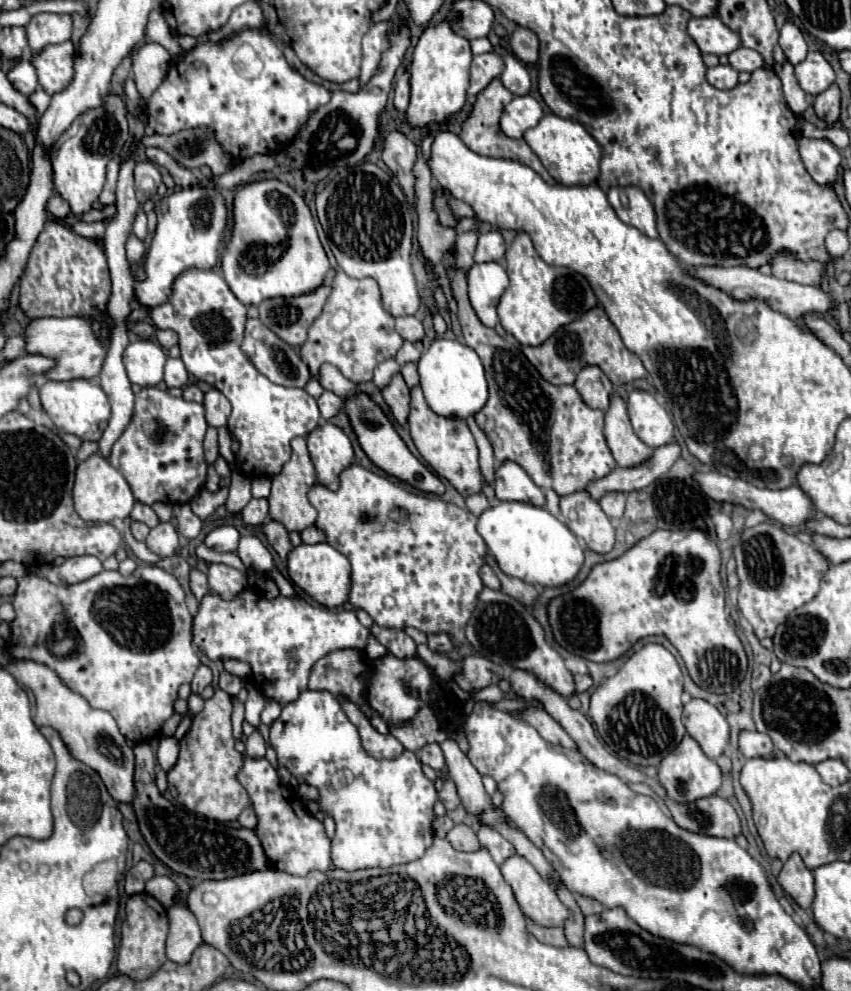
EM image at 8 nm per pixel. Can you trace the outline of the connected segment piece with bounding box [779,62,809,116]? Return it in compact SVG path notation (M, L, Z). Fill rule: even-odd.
M789 62L783 64L783 72L779 74L781 82L783 82L783 92L785 92L785 100L789 104L789 108L801 116L805 114L805 110L809 108L809 98L807 94L799 88L799 84L795 82L795 76L793 76L793 66Z

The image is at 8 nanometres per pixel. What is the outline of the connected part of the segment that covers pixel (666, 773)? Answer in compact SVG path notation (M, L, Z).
M687 734L681 740L681 744L661 760L657 780L665 788L669 800L679 802L679 804L689 804L691 800L699 800L703 796L713 796L719 790L719 786L721 786L721 770L713 760L709 760L703 754L699 744Z

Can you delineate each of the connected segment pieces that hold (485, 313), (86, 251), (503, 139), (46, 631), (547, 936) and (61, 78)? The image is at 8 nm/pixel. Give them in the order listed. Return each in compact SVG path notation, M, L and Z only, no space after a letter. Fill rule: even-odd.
M499 262L473 264L467 272L467 278L469 278L469 298L477 318L485 326L495 328L495 324L499 322L497 302L509 284L505 268Z
M57 220L47 222L31 250L29 264L21 278L19 302L25 314L31 318L43 318L43 316L91 318L93 328L101 332L101 336L105 336L107 328L101 324L97 310L103 310L107 306L109 294L111 294L111 276L107 268L107 258L103 250L97 246L97 240L83 238L65 228Z
M495 78L479 96L477 96L477 102L473 106L473 112L471 116L465 120L463 124L463 132L461 132L461 140L467 144L467 148L471 148L473 152L481 154L481 156L495 156L495 158L505 158L505 160L519 160L521 164L527 164L529 168L535 168L535 172L539 172L539 176L543 176L543 180L547 180L547 184L557 184L555 178L551 174L547 174L545 166L541 164L541 160L531 152L531 158L529 158L529 146L525 140L513 140L509 136L505 136L501 130L499 130L499 116L503 112L503 106L509 104L513 100L513 94L501 84L499 78Z
M139 564L135 568L135 572L131 576L121 576L117 570L103 570L99 576L93 576L91 580L85 580L83 584L73 584L73 586L57 586L57 584L51 584L47 578L41 578L37 574L27 574L21 582L19 582L19 588L15 592L15 598L13 598L13 608L15 608L15 620L11 622L11 644L9 644L9 654L13 658L29 658L29 660L35 660L35 662L43 662L47 664L49 668L57 670L59 678L77 694L81 694L83 698L87 698L87 702L93 706L93 708L99 708L99 710L107 710L115 722L119 724L119 730L121 734L127 738L127 740L133 740L133 742L145 742L145 740L151 740L155 738L159 732L161 732L161 726L167 718L173 716L173 704L177 700L177 692L179 692L179 686L185 684L185 682L191 682L193 680L193 674L195 670L199 668L199 658L197 658L197 652L195 652L195 646L191 642L191 632L193 632L193 618L187 610L187 604L185 604L185 592L181 588L181 584L175 580L175 576L171 576L169 572L165 572L163 568L155 566L155 564Z
M527 922L527 930L543 944L551 944L551 946L567 946L567 938L565 938L565 932L563 928L543 928L543 926L537 926L533 922Z
M65 40L63 44L47 46L41 54L31 58L31 64L37 70L39 84L47 94L59 94L67 84L71 82L71 76L75 62L75 46L71 40Z

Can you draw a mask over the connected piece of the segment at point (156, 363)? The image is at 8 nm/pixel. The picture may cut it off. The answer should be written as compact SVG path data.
M135 340L123 352L127 376L139 386L157 386L163 380L163 366L167 354L151 340Z

